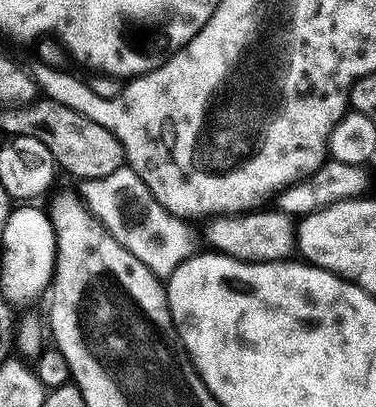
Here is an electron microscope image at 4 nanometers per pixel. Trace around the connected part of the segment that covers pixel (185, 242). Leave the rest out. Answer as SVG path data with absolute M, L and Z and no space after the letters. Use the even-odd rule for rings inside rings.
M125 166L97 180L85 180L79 187L87 210L119 244L126 246L126 250L130 250L130 254L134 254L134 258L138 258L138 262L145 264L156 276L171 276L179 264L186 262L197 251L196 240L184 225L187 223L167 212L132 168Z

